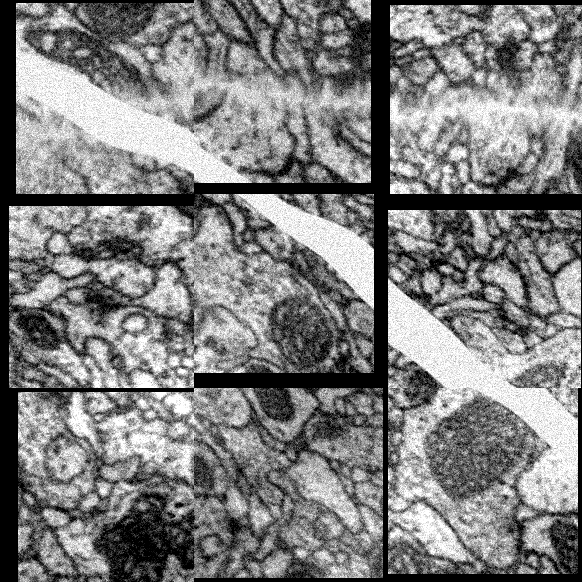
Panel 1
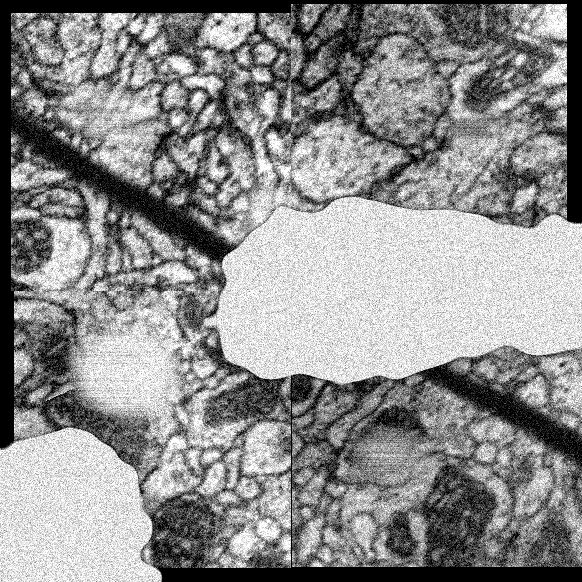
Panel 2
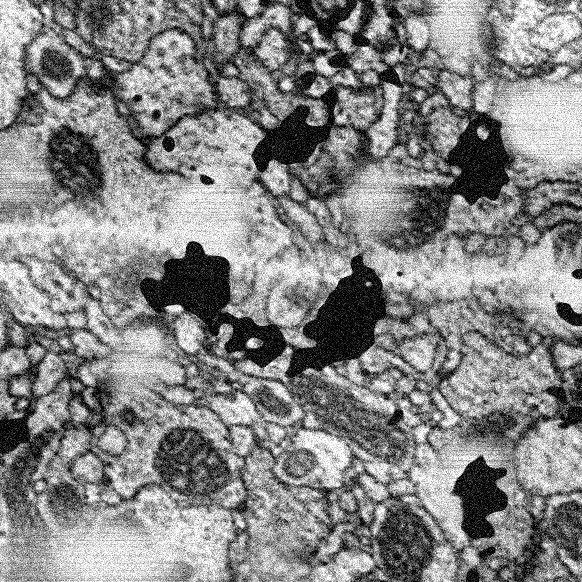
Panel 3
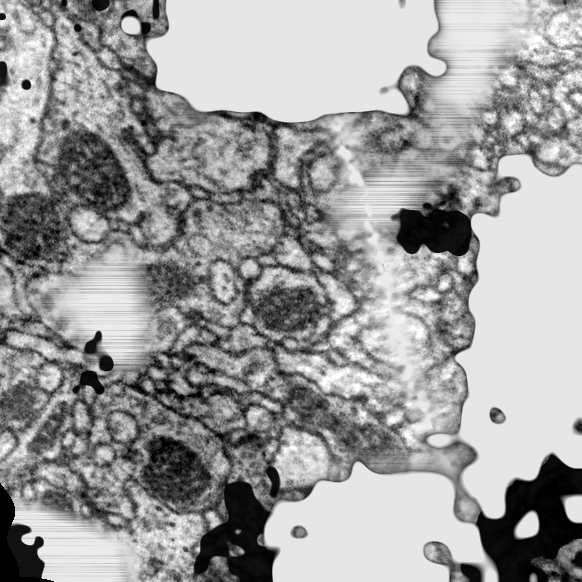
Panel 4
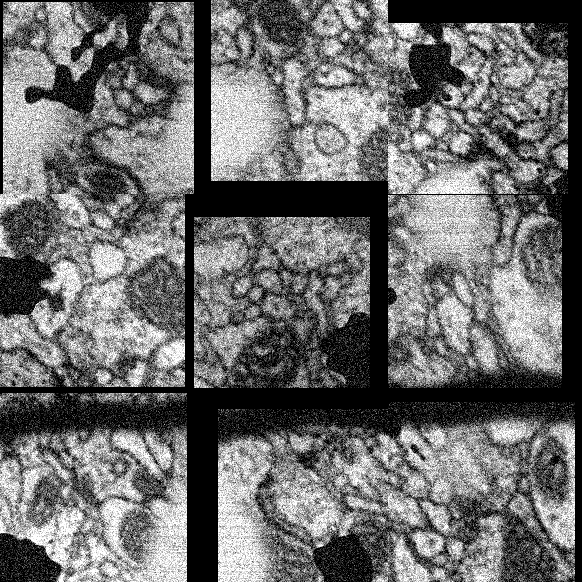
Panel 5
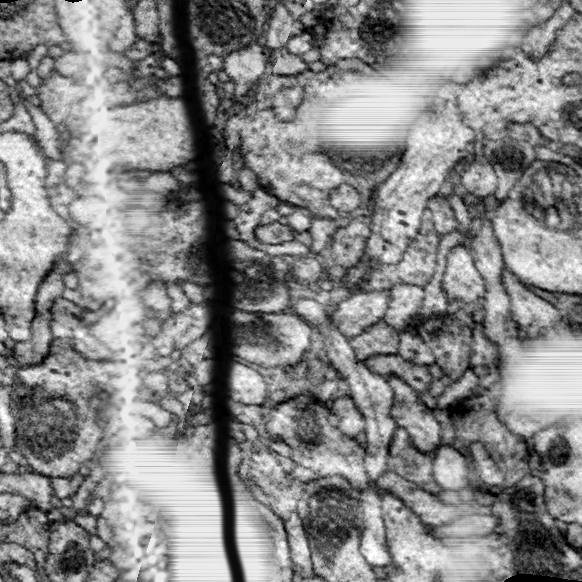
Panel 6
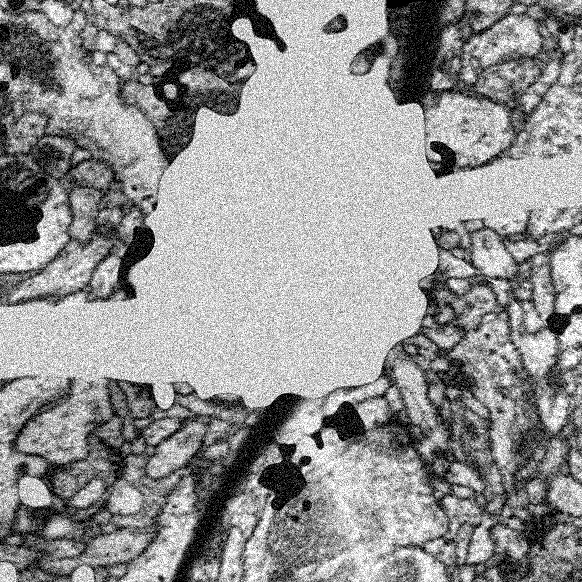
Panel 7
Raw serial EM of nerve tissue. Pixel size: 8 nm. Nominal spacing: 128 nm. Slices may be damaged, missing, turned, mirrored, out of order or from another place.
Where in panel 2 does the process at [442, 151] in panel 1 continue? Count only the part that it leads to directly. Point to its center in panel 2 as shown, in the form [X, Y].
[162, 170]

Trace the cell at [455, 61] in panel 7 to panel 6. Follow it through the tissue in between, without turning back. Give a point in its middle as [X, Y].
[120, 22]

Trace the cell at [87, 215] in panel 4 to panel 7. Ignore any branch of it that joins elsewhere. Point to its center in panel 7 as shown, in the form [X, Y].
[510, 222]

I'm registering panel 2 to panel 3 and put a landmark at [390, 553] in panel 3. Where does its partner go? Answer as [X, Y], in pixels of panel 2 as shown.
[205, 531]

